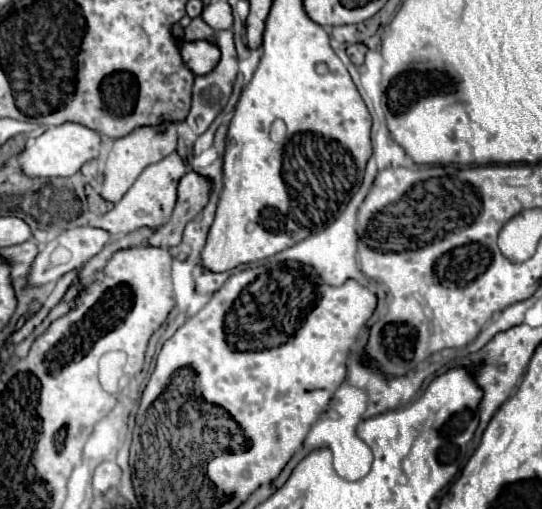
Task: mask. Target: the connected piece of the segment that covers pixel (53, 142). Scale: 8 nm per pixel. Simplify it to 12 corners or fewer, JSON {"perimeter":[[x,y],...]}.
{"perimeter":[[65,122],[19,154],[31,178],[73,176],[99,158],[101,136]]}

